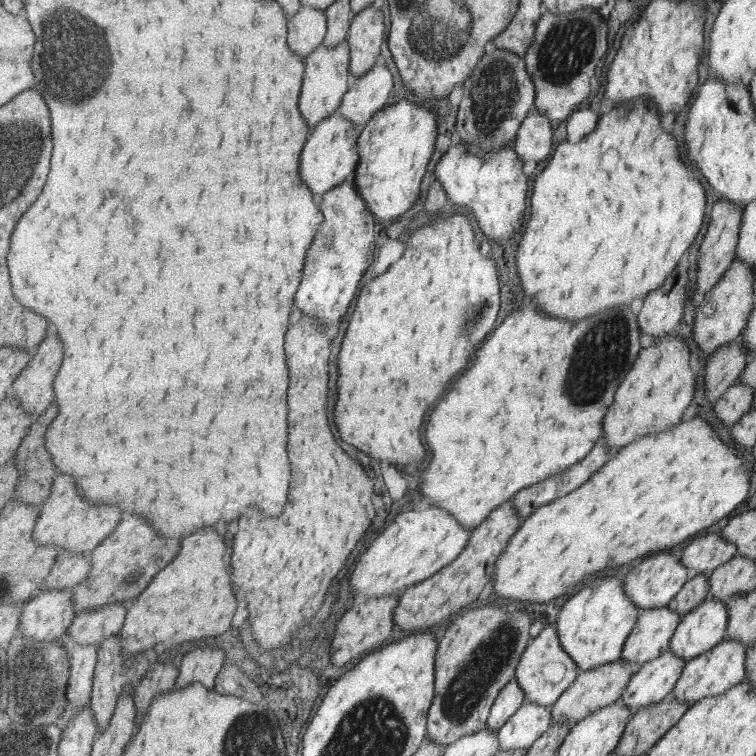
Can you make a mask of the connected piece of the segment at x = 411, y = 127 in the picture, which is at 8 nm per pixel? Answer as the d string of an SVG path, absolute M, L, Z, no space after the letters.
M401 99L380 110L360 129L360 163L355 172L356 185L367 208L373 212L379 231L393 224L421 196L421 184L437 142L437 110L417 101Z

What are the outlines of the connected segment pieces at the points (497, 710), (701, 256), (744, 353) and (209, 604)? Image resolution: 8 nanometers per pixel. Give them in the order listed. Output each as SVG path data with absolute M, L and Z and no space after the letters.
M517 678L503 689L492 708L487 727L491 730L499 730L523 707L526 695L519 685Z
M718 199L712 208L710 223L704 240L698 249L698 273L696 281L692 286L691 294L706 294L716 287L716 284L724 277L731 264L736 260L737 245L741 236L743 216L745 216L747 205L733 203L733 200Z
M741 335L733 343L720 348L706 363L704 368L706 400L712 405L731 388L731 385L740 380L750 359L750 350L746 347Z
M217 528L197 530L193 536L183 540L183 550L175 562L155 576L155 582L135 598L131 605L133 608L129 609L120 633L127 666L132 666L129 660L136 654L153 648L155 644L163 644L165 649L171 650L179 643L227 633L233 624L237 598L225 556L227 542Z

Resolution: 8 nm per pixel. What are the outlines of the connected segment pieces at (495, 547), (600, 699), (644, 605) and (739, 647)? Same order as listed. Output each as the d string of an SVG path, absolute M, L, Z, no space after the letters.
M512 500L498 506L481 525L472 530L466 549L450 565L402 593L394 610L396 626L411 634L435 629L441 626L441 623L452 621L457 614L465 610L467 604L479 598L489 580L494 578L498 558L505 552L511 537L522 523L523 520L520 519Z
M621 658L615 662L610 662L610 664L596 666L596 668L585 671L581 670L574 685L553 705L552 725L557 725L557 723L563 721L563 723L571 723L571 725L575 726L585 718L591 717L593 713L601 711L607 706L611 707L613 703L624 697L625 690L630 686L631 679L634 677L637 668L637 666L633 666L633 664Z
M669 551L653 553L638 563L633 570L624 576L624 588L628 597L639 609L653 609L670 606L670 602L678 596L688 580L688 568L682 563L681 555L677 558Z
M723 639L713 650L697 658L687 660L681 679L678 680L672 698L681 703L694 704L707 697L719 697L741 685L747 677L746 658L748 649L740 640Z

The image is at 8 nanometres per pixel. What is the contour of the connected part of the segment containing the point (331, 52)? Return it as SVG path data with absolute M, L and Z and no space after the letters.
M348 40L335 46L321 45L307 58L306 73L300 98L300 109L311 128L315 128L322 120L337 112L343 99L350 90L353 76L350 70L351 45Z

